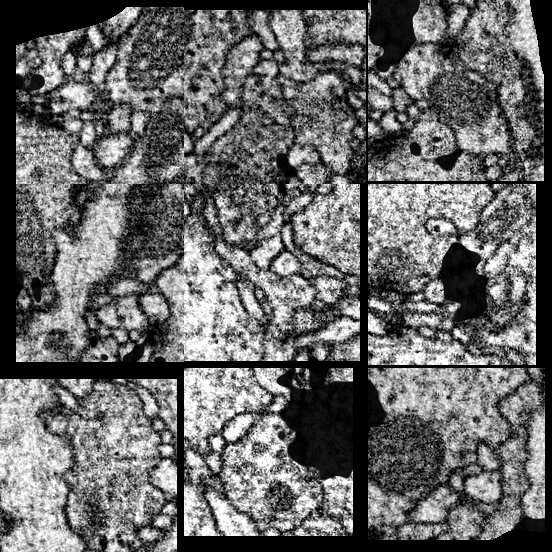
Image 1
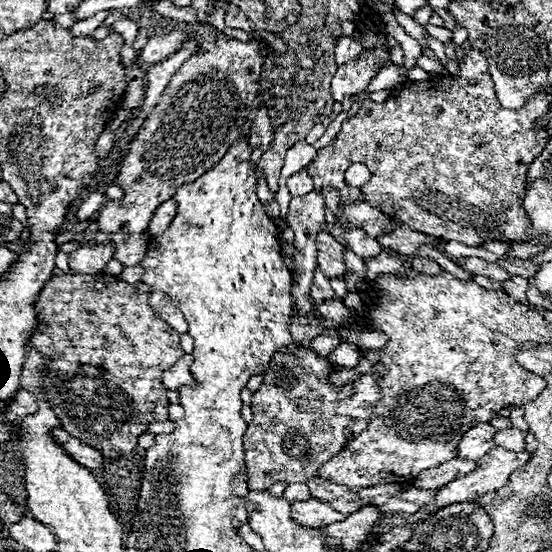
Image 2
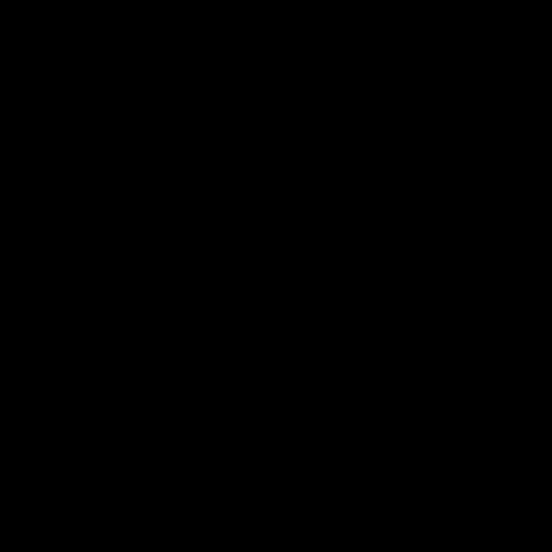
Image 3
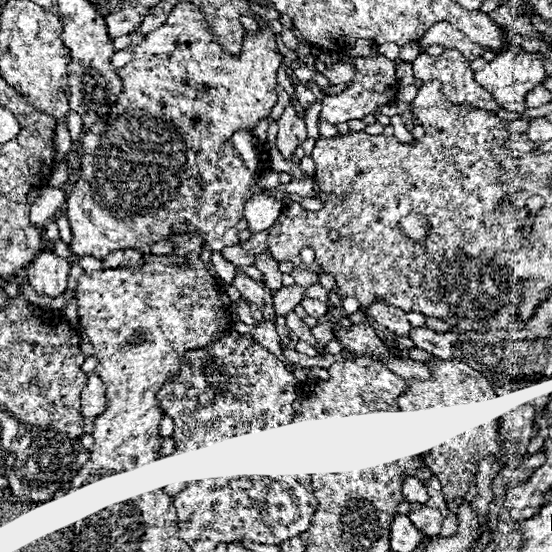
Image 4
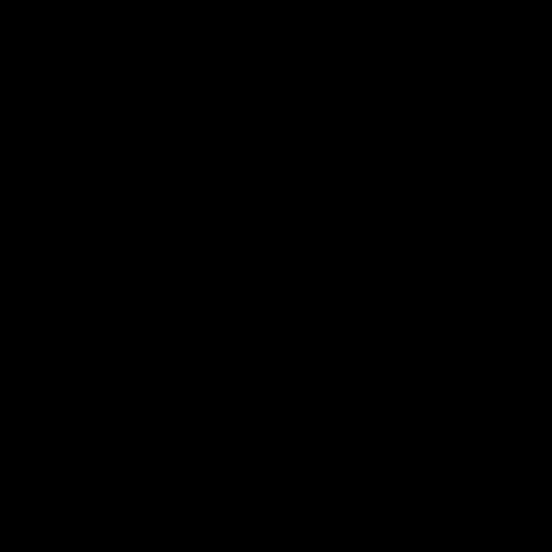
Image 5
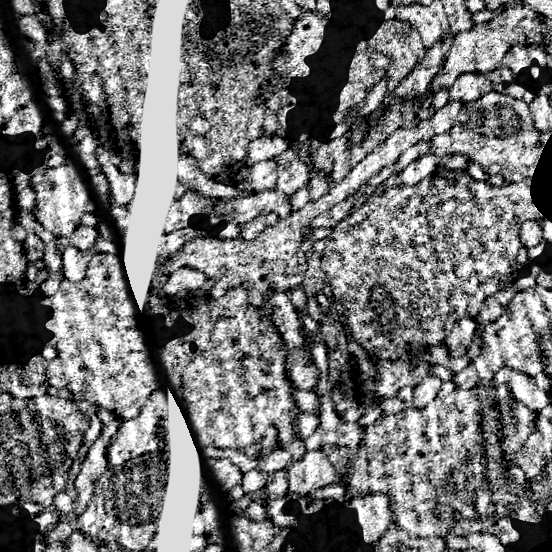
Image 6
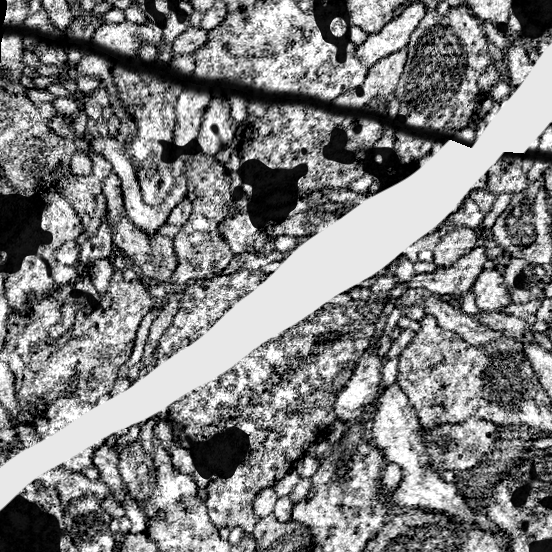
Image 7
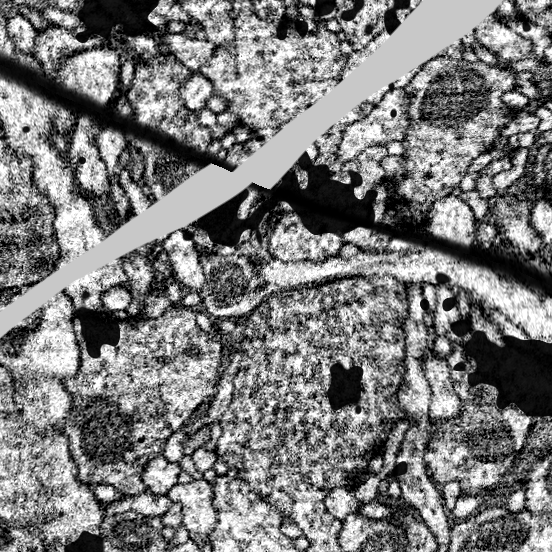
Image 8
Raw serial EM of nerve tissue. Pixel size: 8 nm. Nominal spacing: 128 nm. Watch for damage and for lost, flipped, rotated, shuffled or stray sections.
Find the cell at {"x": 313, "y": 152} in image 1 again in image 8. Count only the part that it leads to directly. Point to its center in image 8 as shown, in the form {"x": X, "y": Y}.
{"x": 190, "y": 53}

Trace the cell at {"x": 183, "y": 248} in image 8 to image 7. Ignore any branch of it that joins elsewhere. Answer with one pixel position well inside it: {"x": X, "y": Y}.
{"x": 128, "y": 238}

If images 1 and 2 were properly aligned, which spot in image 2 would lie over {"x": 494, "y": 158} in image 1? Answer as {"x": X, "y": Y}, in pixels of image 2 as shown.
{"x": 535, "y": 114}

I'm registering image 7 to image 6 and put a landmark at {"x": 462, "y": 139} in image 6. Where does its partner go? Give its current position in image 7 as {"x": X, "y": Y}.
{"x": 163, "y": 458}

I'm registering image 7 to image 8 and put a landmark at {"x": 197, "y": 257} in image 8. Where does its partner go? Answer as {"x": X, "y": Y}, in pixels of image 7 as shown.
{"x": 136, "y": 219}

